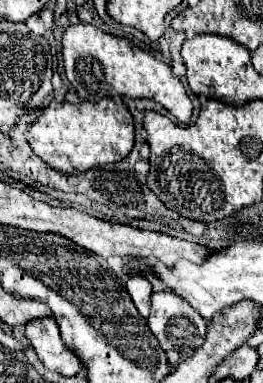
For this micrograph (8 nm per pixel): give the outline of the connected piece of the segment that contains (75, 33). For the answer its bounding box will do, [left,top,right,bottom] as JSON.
[63,23,193,123]

